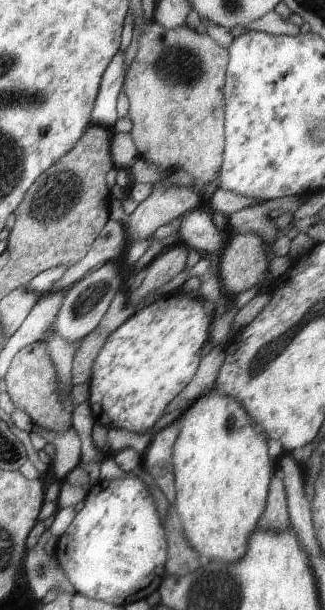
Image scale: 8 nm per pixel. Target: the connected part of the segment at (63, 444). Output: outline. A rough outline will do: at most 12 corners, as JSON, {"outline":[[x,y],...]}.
{"outline":[[36,423],[56,447],[54,472],[60,482],[83,462],[84,434],[46,430]]}

